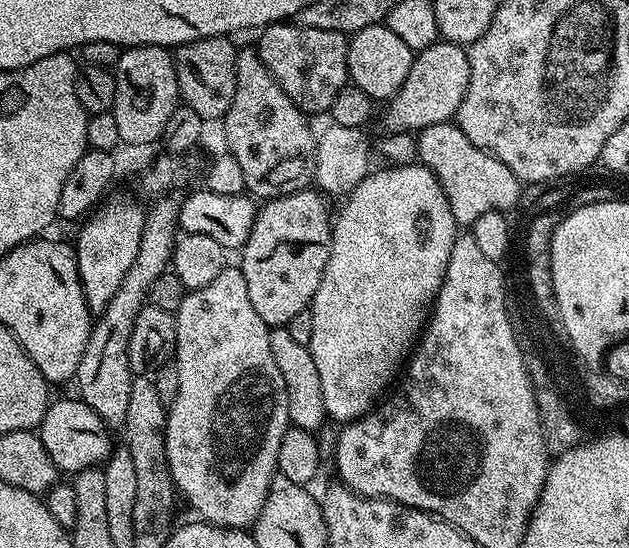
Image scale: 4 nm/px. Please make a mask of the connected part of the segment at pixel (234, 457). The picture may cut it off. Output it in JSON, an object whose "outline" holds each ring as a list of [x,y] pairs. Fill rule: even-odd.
{"outline":[[[227,265],[219,276],[199,291],[187,291],[182,304],[176,312],[176,349],[173,362],[178,364],[180,373],[180,393],[176,393],[176,401],[169,404],[166,412],[166,456],[168,469],[174,482],[177,494],[186,498],[186,503],[195,511],[199,520],[214,523],[218,527],[253,528],[254,522],[260,517],[260,509],[264,509],[264,501],[270,492],[270,483],[274,480],[278,469],[280,441],[284,441],[284,433],[291,426],[288,417],[288,393],[284,389],[284,377],[280,377],[280,369],[276,369],[276,361],[272,361],[272,345],[270,344],[271,328],[252,309],[252,301],[248,298],[248,281],[244,281],[241,266]]]}

